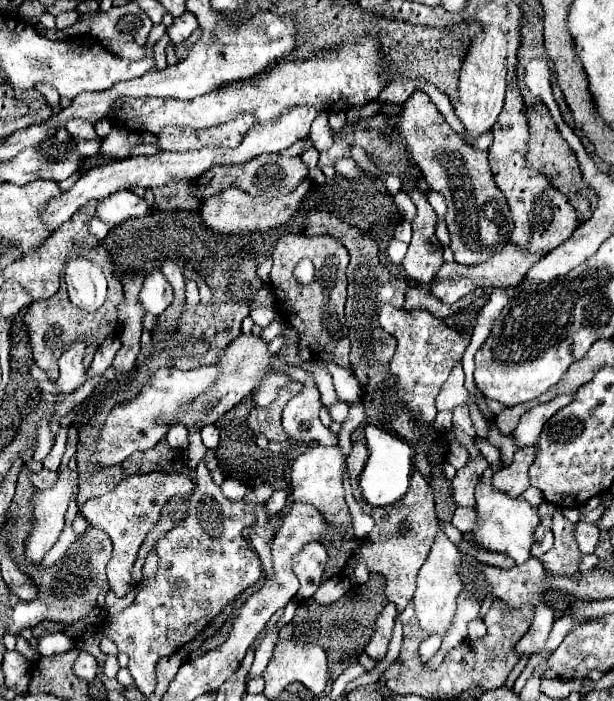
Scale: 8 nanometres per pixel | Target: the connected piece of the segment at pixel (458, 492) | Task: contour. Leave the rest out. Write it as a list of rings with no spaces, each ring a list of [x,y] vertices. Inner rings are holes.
[[[480,455],[476,459],[468,459],[466,467],[458,469],[458,473],[452,481],[456,505],[460,505],[460,507],[474,507],[476,505],[476,501],[474,501],[476,483],[478,483],[478,479],[486,467],[488,467],[488,461]]]

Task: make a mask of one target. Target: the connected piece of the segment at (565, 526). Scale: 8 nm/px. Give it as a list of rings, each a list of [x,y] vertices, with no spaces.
[[[562,511],[554,515],[554,547],[540,557],[544,569],[554,577],[574,577],[578,573],[578,559],[580,550],[574,541],[574,523],[570,523]]]

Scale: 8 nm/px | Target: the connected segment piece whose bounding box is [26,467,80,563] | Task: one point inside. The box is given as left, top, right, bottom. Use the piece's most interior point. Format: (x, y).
(51, 504)

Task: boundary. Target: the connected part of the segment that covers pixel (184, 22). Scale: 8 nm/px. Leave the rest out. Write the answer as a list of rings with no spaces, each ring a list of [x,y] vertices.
[[[184,11],[182,17],[174,19],[174,23],[166,29],[166,33],[168,33],[172,43],[182,43],[192,35],[194,29],[198,29],[198,19],[192,13]]]

